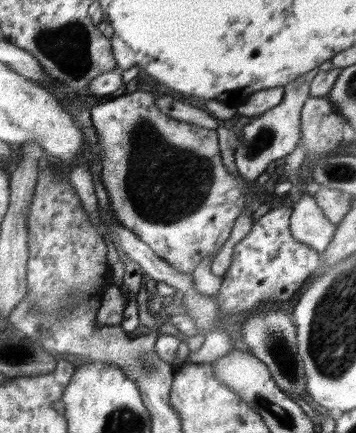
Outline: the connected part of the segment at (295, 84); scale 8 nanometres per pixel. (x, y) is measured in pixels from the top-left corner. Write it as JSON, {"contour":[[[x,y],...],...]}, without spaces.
{"contour":[[[320,67],[308,71],[304,75],[297,77],[294,81],[287,83],[284,88],[282,101],[276,107],[265,111],[248,123],[242,129],[240,145],[236,147],[234,159],[239,175],[246,183],[255,183],[257,177],[264,173],[268,165],[276,159],[287,157],[294,151],[300,140],[300,114],[304,102],[310,95],[310,84],[315,75],[320,71]]]}

